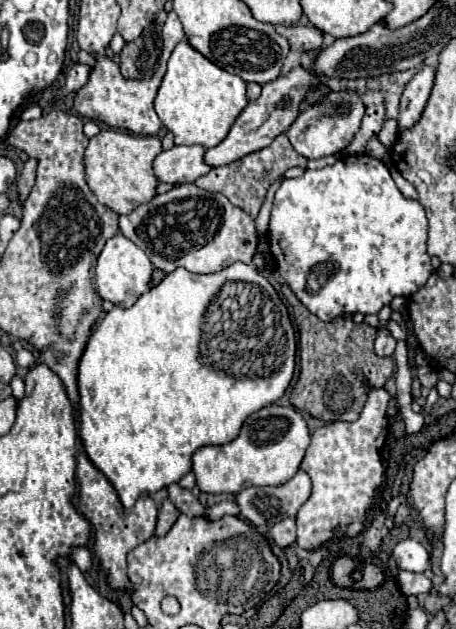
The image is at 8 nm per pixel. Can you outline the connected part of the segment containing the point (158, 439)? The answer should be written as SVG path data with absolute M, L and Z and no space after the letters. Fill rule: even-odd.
M232 263L230 267L222 269L220 273L212 273L212 275L198 275L198 273L190 273L184 267L178 267L174 273L168 273L156 287L152 287L148 293L144 293L130 309L122 309L122 307L114 307L112 311L108 311L90 331L88 343L84 347L84 353L80 357L78 363L78 393L80 393L80 415L78 415L78 437L82 443L84 453L88 455L88 459L92 461L92 465L96 465L106 479L112 483L112 487L116 489L122 507L130 509L134 507L134 503L138 501L140 495L150 495L156 493L172 483L178 483L190 469L192 469L192 455L204 447L204 445L224 445L230 443L232 439L238 437L238 431L244 423L244 419L248 415L252 415L254 411L278 401L286 387L292 381L294 375L294 365L296 365L296 335L286 311L286 305L282 303L282 299L278 297L278 293L274 291L274 287L268 283L266 277L262 277L254 265L246 265L246 263ZM228 281L244 281L244 283L252 283L258 285L262 289L262 305L252 305L252 321L250 323L242 323L242 339L232 339L232 345L224 347L220 345L218 351L202 351L200 349L200 339L202 339L202 325L204 325L204 311L210 303L210 299L220 291L220 287Z

